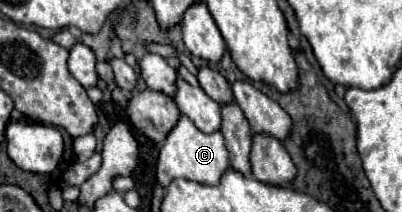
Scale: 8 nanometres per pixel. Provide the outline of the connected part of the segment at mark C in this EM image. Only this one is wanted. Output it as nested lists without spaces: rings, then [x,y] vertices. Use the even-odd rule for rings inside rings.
[[[181,116],[179,122],[171,128],[171,132],[159,152],[159,158],[157,158],[157,178],[159,178],[161,186],[167,186],[175,178],[195,180],[201,184],[217,184],[221,174],[227,168],[229,168],[229,154],[227,154],[221,132],[205,134],[187,116]]]

